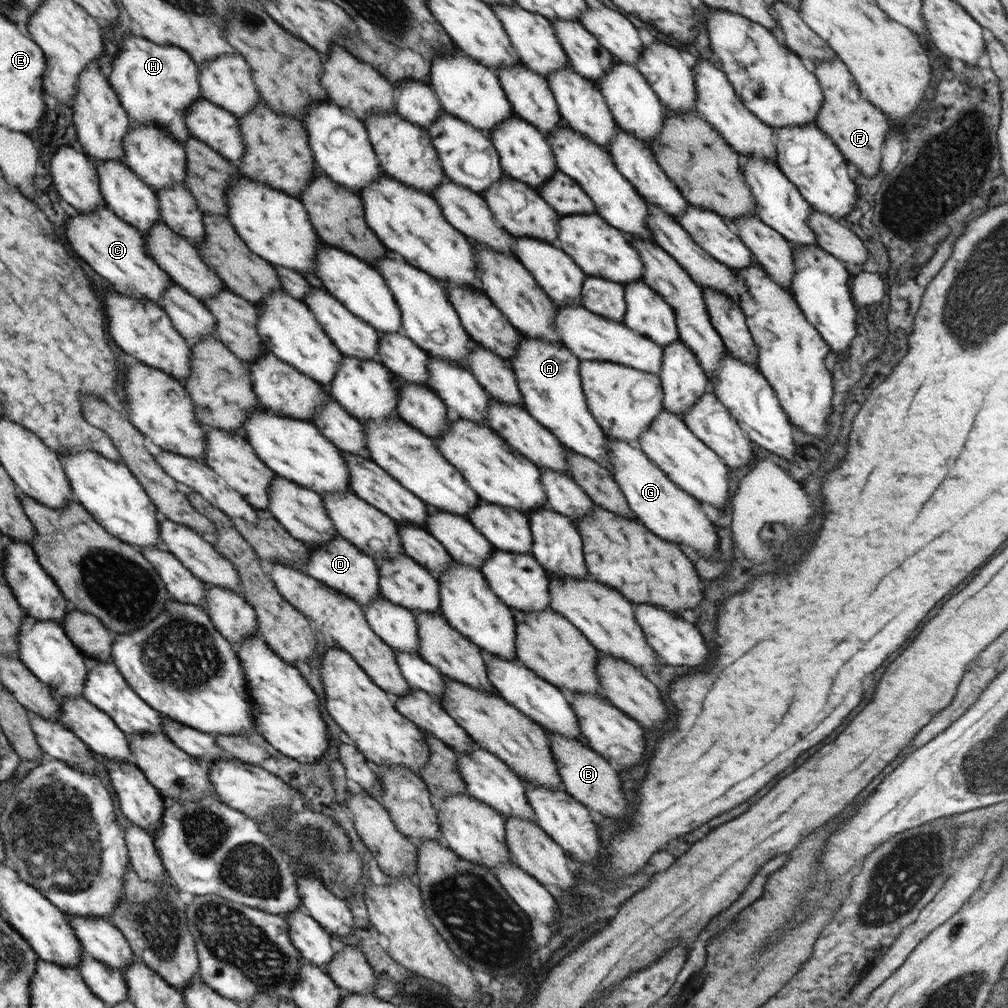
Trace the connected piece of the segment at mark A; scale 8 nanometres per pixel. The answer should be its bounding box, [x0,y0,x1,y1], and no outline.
[509,336,613,470]

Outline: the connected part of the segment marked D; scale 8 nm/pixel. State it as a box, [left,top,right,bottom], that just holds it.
[305,537,382,606]

